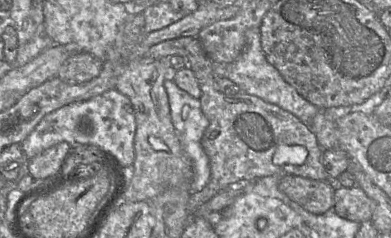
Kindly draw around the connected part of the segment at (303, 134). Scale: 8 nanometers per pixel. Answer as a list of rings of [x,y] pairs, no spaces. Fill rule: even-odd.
[[[184,36],[160,42],[149,47],[144,57],[167,61],[167,58],[173,55],[182,56],[186,61],[187,67],[193,71],[201,91],[199,97],[201,110],[209,121],[201,138],[201,146],[209,158],[211,175],[208,183],[202,190],[191,191],[190,193],[187,204],[189,220],[193,215],[197,214],[205,202],[219,191],[249,180],[268,176],[280,178],[280,176],[288,174],[312,180],[334,182],[329,178],[321,163],[323,149],[319,146],[314,133],[307,124],[290,112],[283,110],[277,105],[268,103],[257,96],[242,91],[239,91],[234,96],[227,96],[216,89],[213,62],[205,53],[197,37]]]

